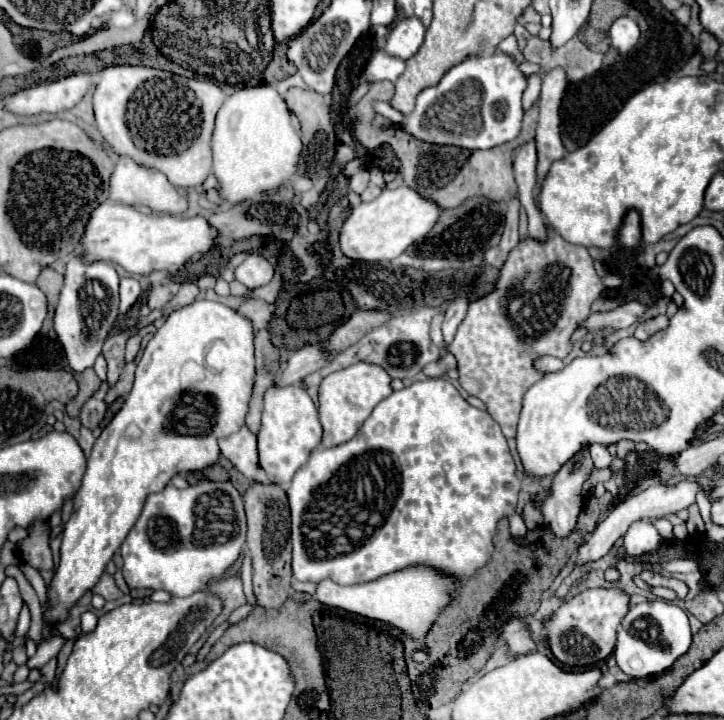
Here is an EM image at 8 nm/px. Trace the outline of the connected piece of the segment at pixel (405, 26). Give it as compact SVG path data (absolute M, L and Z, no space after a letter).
M412 16L412 18L404 18L392 32L390 36L386 38L382 50L386 54L392 54L392 56L398 56L398 58L412 58L418 48L422 46L424 42L424 34L426 34L426 28L424 24L420 22L420 18Z

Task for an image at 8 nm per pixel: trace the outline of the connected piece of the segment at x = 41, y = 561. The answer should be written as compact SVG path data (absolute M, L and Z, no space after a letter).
M34 522L34 526L28 530L30 536L18 544L20 556L26 564L30 564L36 570L52 570L52 552L48 546L48 524L46 522Z

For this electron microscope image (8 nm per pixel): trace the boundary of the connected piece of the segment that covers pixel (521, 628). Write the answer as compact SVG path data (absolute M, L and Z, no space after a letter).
M514 618L512 622L508 622L508 626L504 626L502 630L502 638L508 642L512 654L524 654L534 648L534 642L522 618Z

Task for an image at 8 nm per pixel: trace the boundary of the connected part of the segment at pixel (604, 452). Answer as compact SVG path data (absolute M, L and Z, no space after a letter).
M593 444L589 447L590 455L596 469L604 469L610 466L613 457L607 448L599 444Z

